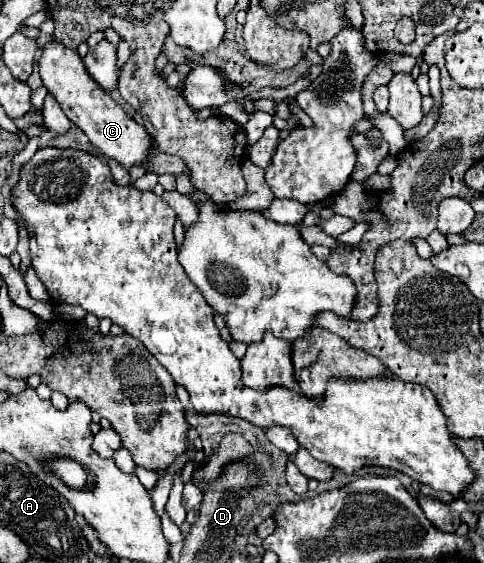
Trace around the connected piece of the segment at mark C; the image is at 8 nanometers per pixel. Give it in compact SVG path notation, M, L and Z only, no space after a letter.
M53 38L41 48L37 64L43 86L57 98L65 116L85 132L85 136L99 152L121 162L125 168L131 168L133 164L139 162L145 164L151 146L149 132L141 124L137 124L131 116L127 116L123 108L105 90L101 90L97 82L93 82L91 74L83 68L85 64L77 50L69 50L67 46L61 46L61 42L55 42Z

